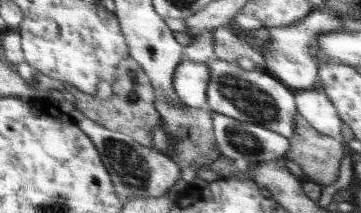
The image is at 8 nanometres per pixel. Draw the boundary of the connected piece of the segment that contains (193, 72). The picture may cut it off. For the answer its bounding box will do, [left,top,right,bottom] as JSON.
[174,58,210,108]

